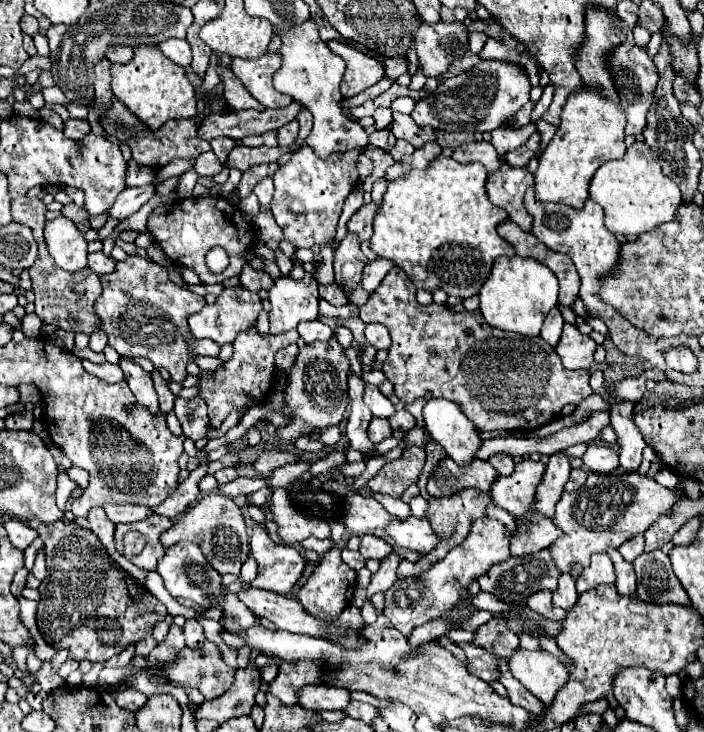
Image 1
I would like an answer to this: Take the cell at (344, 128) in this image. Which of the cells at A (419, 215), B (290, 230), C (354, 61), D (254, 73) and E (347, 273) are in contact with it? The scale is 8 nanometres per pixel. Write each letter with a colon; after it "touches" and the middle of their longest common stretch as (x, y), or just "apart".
A: apart
B: touches (332, 155)
C: touches (344, 69)
D: touches (274, 75)
E: apart

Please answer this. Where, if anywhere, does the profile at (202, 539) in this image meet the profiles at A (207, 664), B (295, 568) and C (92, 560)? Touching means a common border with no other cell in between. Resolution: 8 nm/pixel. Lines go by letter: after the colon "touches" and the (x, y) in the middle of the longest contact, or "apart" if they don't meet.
A: apart
B: touches (248, 542)
C: apart

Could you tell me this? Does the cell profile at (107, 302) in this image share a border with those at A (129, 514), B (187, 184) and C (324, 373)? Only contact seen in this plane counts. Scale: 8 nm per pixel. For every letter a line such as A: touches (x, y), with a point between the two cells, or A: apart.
A: apart
B: apart
C: apart

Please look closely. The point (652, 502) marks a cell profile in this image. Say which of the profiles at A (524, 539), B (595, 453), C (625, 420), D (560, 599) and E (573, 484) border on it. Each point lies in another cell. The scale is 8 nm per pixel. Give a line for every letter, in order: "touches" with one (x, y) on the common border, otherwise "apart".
A: touches (559, 529)
B: touches (602, 474)
C: touches (628, 471)
D: touches (572, 567)
E: touches (580, 487)

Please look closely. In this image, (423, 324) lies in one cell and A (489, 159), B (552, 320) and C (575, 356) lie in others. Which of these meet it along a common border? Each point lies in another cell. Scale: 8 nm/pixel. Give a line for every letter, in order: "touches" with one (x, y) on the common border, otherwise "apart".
A: apart
B: touches (546, 341)
C: touches (564, 365)

